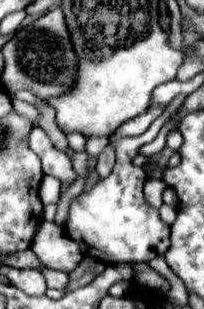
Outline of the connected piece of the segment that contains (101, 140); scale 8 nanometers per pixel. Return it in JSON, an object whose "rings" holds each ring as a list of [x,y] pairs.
{"rings":[[[88,137],[86,138],[85,151],[95,158],[97,158],[104,148],[108,145],[109,141],[107,137]]]}

